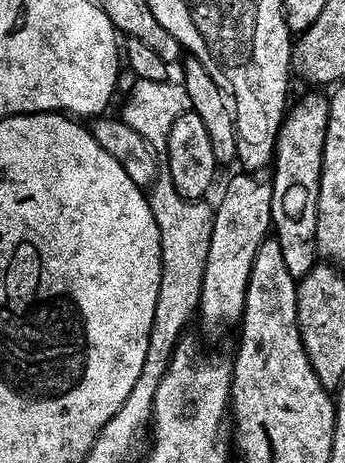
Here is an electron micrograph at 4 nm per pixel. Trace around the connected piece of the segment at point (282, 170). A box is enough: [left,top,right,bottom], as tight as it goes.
[269,93,329,280]

